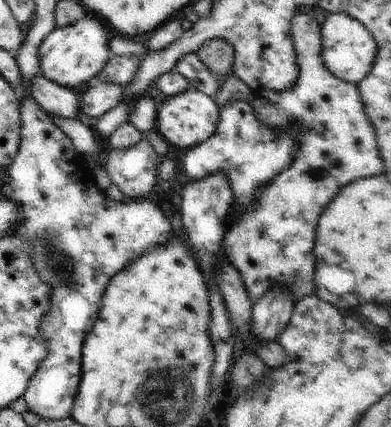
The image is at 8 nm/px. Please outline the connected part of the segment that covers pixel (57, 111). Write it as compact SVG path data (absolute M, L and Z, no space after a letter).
M40 74L31 79L30 91L49 116L76 120L81 111L80 93L62 87Z

